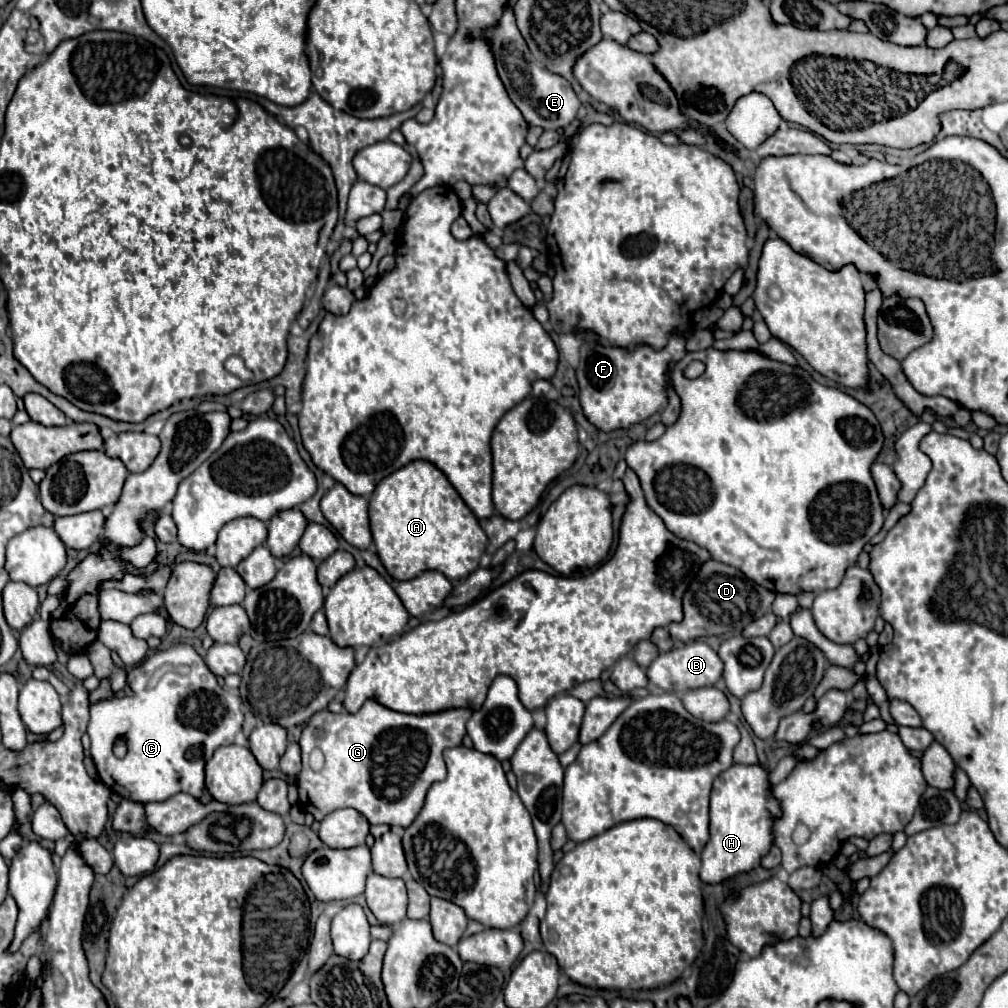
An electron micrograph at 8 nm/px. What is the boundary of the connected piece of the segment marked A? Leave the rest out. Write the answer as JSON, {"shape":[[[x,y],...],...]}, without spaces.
{"shape":[[[411,461],[409,465],[387,475],[369,497],[369,519],[377,555],[385,571],[399,581],[413,579],[423,571],[441,571],[451,581],[461,581],[479,567],[479,557],[487,547],[487,535],[483,533],[477,517],[463,503],[449,479],[429,461]]]}

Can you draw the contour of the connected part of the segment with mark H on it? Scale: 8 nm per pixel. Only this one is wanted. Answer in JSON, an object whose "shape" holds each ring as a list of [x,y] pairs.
{"shape":[[[733,765],[715,779],[709,805],[709,841],[701,853],[701,879],[705,883],[721,883],[759,865],[761,857],[773,845],[771,811],[779,811],[779,807],[771,799],[767,771],[763,767]]]}

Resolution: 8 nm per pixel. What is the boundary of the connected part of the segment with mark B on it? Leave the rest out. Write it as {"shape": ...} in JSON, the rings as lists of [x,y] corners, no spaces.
{"shape":[[[691,641],[691,643],[683,645],[683,647],[677,647],[677,649],[671,649],[667,653],[661,653],[647,667],[649,681],[655,687],[663,689],[663,691],[685,691],[685,689],[715,685],[721,675],[723,675],[723,661],[721,661],[721,657],[703,641]]]}

